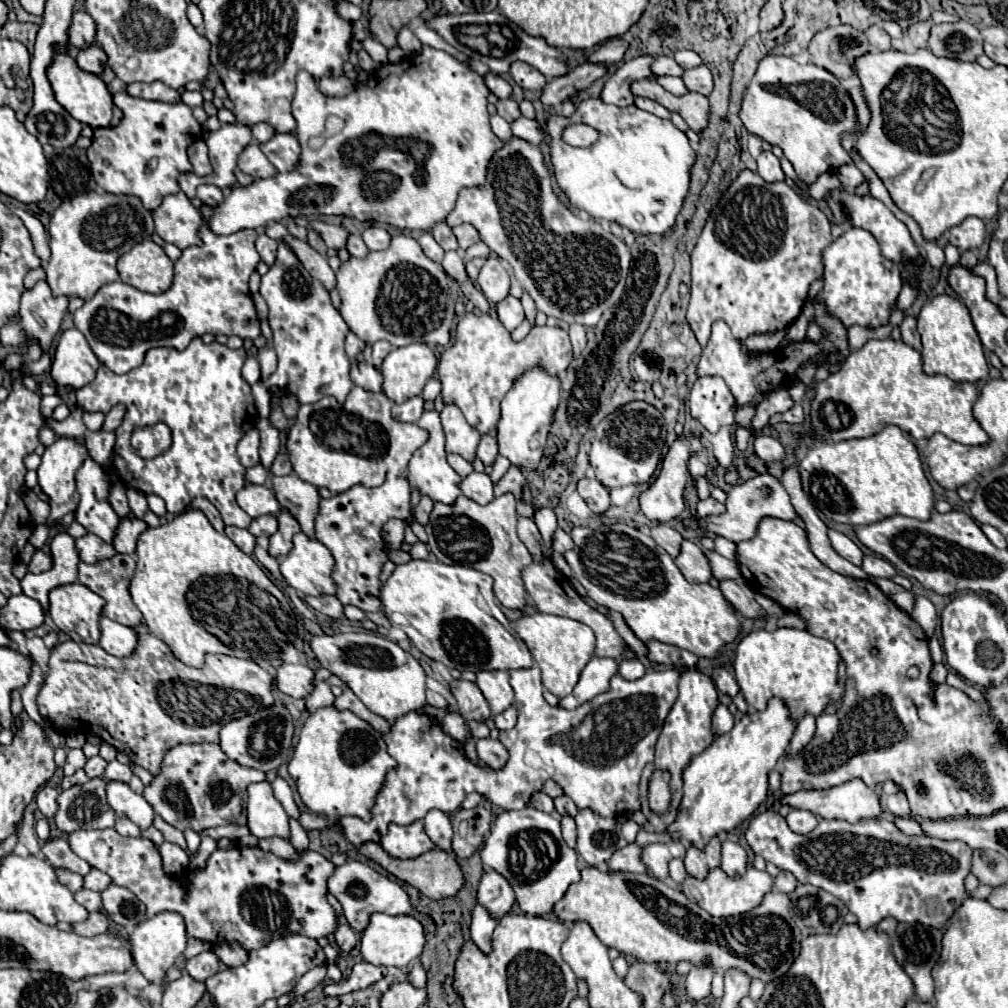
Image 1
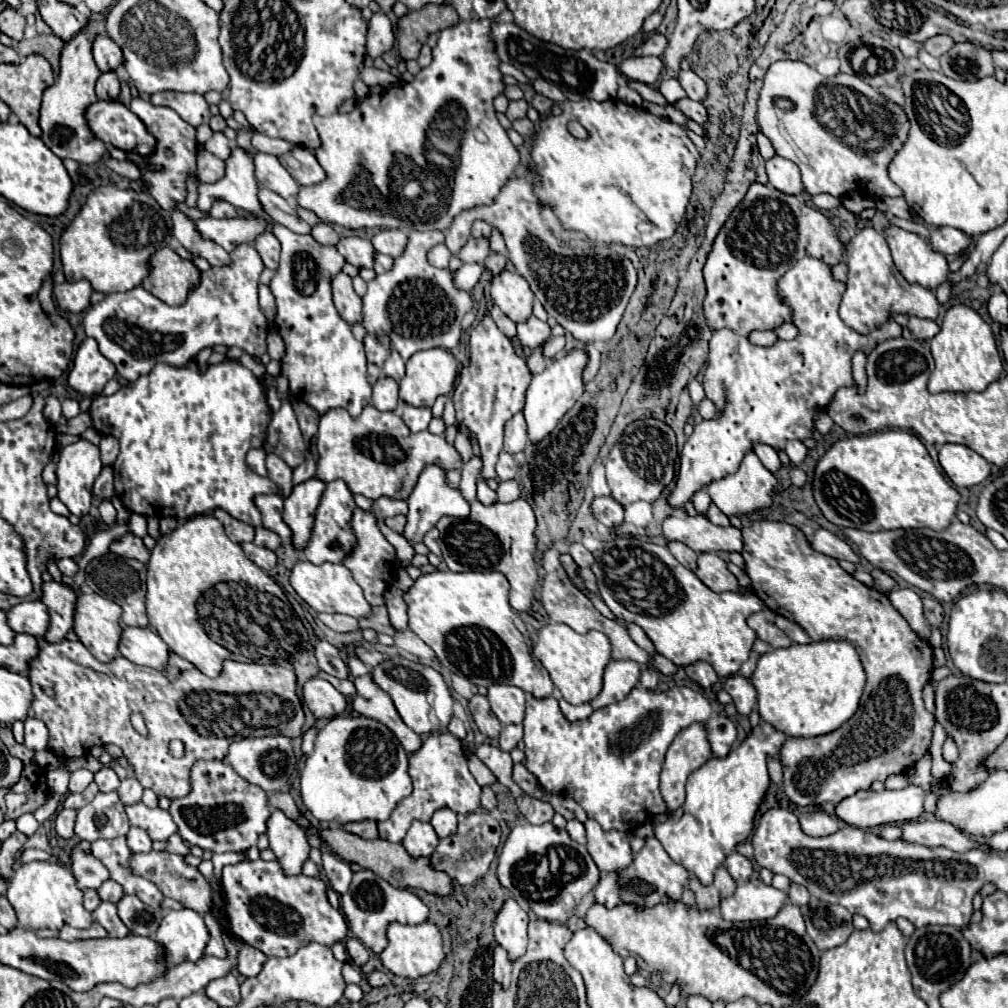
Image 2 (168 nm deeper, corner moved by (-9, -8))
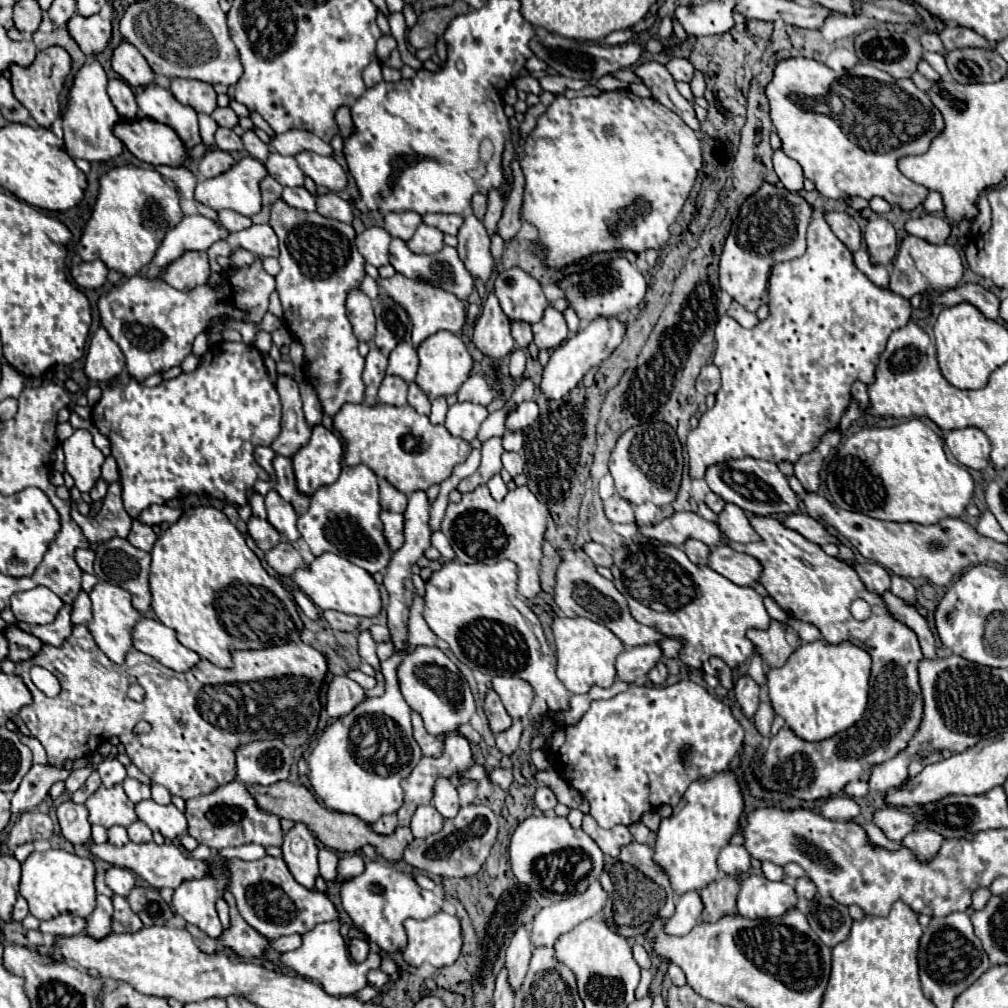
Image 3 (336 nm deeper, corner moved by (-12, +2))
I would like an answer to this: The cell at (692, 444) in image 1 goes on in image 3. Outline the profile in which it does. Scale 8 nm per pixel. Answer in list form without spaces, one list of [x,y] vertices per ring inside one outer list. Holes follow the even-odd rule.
[[[814,210],[812,212],[812,222],[808,226],[808,250],[802,258],[794,258],[790,262],[780,262],[780,264],[774,264],[772,266],[772,274],[770,274],[770,284],[768,284],[768,290],[770,290],[770,312],[768,312],[768,318],[758,322],[754,328],[742,328],[734,318],[730,316],[722,316],[718,326],[716,326],[716,354],[714,354],[714,364],[720,368],[722,372],[722,388],[716,392],[716,406],[708,412],[702,414],[700,418],[700,424],[698,428],[694,428],[690,434],[688,434],[688,440],[686,440],[686,450],[688,450],[688,458],[690,458],[690,476],[692,478],[704,478],[704,472],[708,466],[712,464],[718,464],[718,462],[726,462],[726,460],[734,460],[734,458],[746,458],[746,456],[752,456],[752,458],[762,458],[762,460],[768,460],[768,462],[790,462],[794,464],[802,454],[814,450],[820,442],[820,438],[830,432],[830,430],[836,430],[838,428],[838,422],[844,414],[844,410],[848,408],[852,396],[850,396],[850,388],[856,380],[864,382],[864,384],[872,384],[874,382],[874,370],[876,370],[876,364],[878,364],[878,358],[880,354],[884,352],[886,348],[886,340],[888,336],[906,326],[908,320],[910,320],[910,312],[912,312],[912,306],[906,298],[894,294],[892,290],[888,288],[880,288],[876,286],[874,282],[870,282],[866,278],[864,272],[860,272],[854,264],[854,258],[852,258],[852,252],[846,248],[846,244],[842,240],[838,240],[838,236],[830,230],[826,218],[824,218],[824,212],[822,210]]]

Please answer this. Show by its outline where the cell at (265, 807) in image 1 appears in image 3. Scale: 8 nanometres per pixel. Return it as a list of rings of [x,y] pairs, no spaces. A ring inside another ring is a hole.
[[[296,824],[290,832],[284,836],[282,844],[284,862],[292,876],[308,890],[314,890],[314,882],[318,878],[318,848],[314,834],[304,826]]]

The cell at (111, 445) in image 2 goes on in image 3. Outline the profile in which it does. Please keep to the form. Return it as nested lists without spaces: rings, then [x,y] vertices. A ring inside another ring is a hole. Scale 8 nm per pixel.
[[[108,456],[106,462],[102,464],[102,480],[104,480],[106,484],[112,484],[112,482],[116,482],[118,478],[120,478],[120,474],[118,474],[118,466],[116,466],[114,458]]]

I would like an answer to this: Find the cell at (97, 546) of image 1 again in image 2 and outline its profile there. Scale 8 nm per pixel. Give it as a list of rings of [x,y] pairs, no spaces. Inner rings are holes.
[[[125,534],[119,540],[113,540],[111,546],[109,546],[109,552],[123,556],[123,558],[135,558],[139,562],[149,560],[149,550],[143,546],[141,538],[135,538],[131,534]]]

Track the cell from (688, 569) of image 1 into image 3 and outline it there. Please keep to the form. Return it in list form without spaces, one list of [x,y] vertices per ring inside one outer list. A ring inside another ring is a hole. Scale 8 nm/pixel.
[[[718,544],[712,548],[708,566],[718,574],[722,574],[724,578],[728,578],[730,582],[748,588],[750,586],[754,588],[760,582],[762,574],[762,564],[754,556],[736,552],[726,544]]]

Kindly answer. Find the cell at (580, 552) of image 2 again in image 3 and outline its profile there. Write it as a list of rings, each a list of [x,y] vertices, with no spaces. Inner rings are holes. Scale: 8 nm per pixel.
[[[588,542],[582,550],[592,558],[592,562],[594,562],[596,566],[606,566],[606,568],[612,566],[612,556],[610,556],[610,552],[608,552],[602,544]]]

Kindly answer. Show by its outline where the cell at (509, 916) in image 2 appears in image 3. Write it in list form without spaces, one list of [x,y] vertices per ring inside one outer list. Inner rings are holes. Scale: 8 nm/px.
[[[522,926],[516,930],[508,952],[506,952],[506,968],[508,968],[508,982],[512,992],[518,992],[518,988],[524,982],[524,976],[528,972],[532,956],[532,942],[530,942],[530,926]]]

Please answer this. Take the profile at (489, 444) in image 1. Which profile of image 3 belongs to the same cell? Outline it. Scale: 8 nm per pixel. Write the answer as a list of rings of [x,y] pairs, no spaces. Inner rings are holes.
[[[504,452],[502,464],[504,464],[504,468],[508,470],[508,474],[512,478],[516,478],[518,474],[522,474],[522,470],[524,470],[524,458],[520,454],[516,454],[516,452]]]

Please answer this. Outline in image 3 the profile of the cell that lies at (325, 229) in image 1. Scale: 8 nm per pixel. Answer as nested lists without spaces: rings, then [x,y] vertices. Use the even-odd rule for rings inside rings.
[[[368,228],[362,234],[356,236],[356,246],[364,260],[376,268],[388,264],[388,246],[390,246],[390,234],[384,228]]]

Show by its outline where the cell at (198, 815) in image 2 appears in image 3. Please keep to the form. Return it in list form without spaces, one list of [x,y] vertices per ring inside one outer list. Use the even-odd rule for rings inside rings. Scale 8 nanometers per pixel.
[[[230,782],[228,786],[222,786],[212,794],[190,798],[186,802],[186,818],[188,834],[212,850],[220,850],[226,846],[242,846],[250,842],[260,844],[264,848],[268,846],[280,848],[284,840],[280,818],[258,810],[258,806],[254,806],[254,798],[246,794],[246,786],[240,782]]]

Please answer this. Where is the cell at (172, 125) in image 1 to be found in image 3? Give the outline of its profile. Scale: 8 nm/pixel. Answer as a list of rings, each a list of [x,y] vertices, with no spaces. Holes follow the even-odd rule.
[[[150,84],[140,96],[136,96],[136,102],[140,118],[152,118],[174,128],[178,136],[186,142],[188,150],[202,142],[198,132],[198,116],[194,108],[180,104],[170,90]]]

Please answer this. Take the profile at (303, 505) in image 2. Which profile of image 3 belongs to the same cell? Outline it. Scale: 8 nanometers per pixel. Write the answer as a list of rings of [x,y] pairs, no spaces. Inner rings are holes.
[[[322,424],[312,428],[310,440],[292,456],[298,490],[314,494],[322,484],[338,480],[342,470],[342,440]]]

